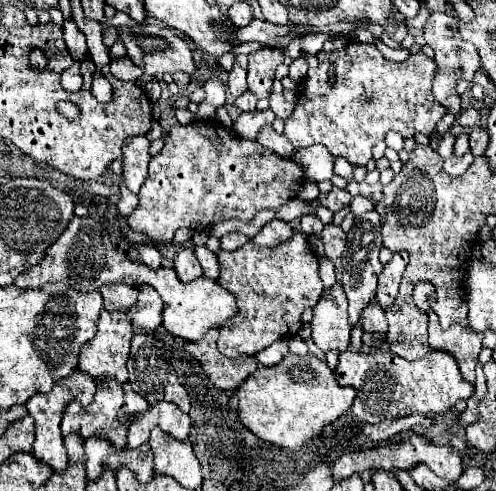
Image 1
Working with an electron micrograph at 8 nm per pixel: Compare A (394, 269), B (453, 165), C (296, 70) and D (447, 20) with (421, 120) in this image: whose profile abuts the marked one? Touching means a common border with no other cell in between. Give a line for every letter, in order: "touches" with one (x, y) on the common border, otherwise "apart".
A: apart
B: apart
C: touches (305, 75)
D: touches (431, 86)

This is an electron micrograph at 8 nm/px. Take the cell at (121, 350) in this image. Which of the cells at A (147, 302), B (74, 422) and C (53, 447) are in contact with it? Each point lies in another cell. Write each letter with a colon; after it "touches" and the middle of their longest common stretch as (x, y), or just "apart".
A: touches (130, 319)
B: touches (114, 377)
C: touches (87, 373)

